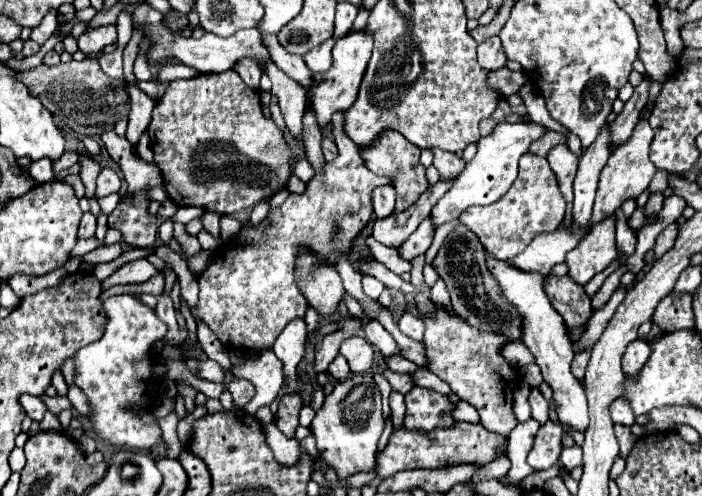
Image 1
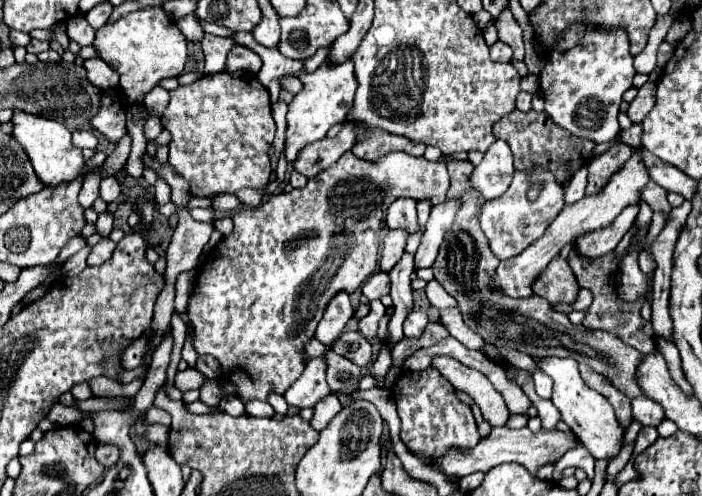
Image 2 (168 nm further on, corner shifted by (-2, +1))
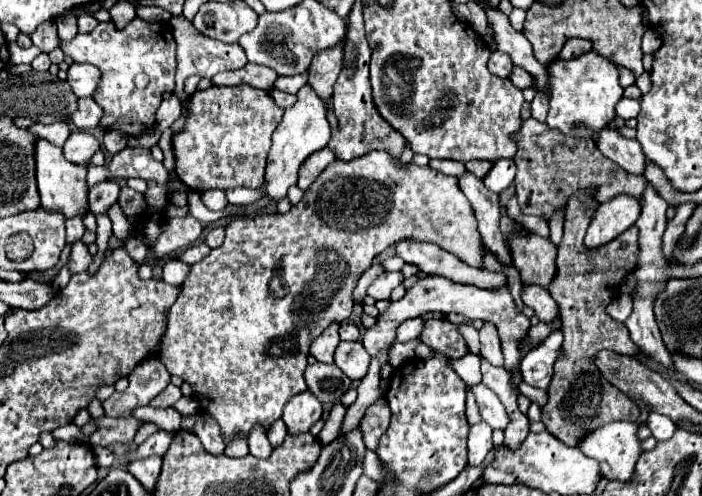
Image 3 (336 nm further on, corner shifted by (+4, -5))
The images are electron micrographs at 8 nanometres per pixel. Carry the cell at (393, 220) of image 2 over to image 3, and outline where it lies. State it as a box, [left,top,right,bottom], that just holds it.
[395,241,507,289]

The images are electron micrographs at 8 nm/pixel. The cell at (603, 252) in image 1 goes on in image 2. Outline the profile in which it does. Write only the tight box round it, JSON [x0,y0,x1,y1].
[575,205,639,261]

